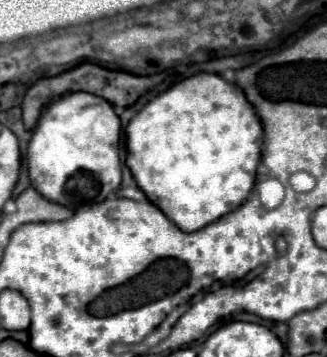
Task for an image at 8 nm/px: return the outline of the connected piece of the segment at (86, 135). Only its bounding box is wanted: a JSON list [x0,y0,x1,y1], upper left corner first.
[27,91,121,209]

